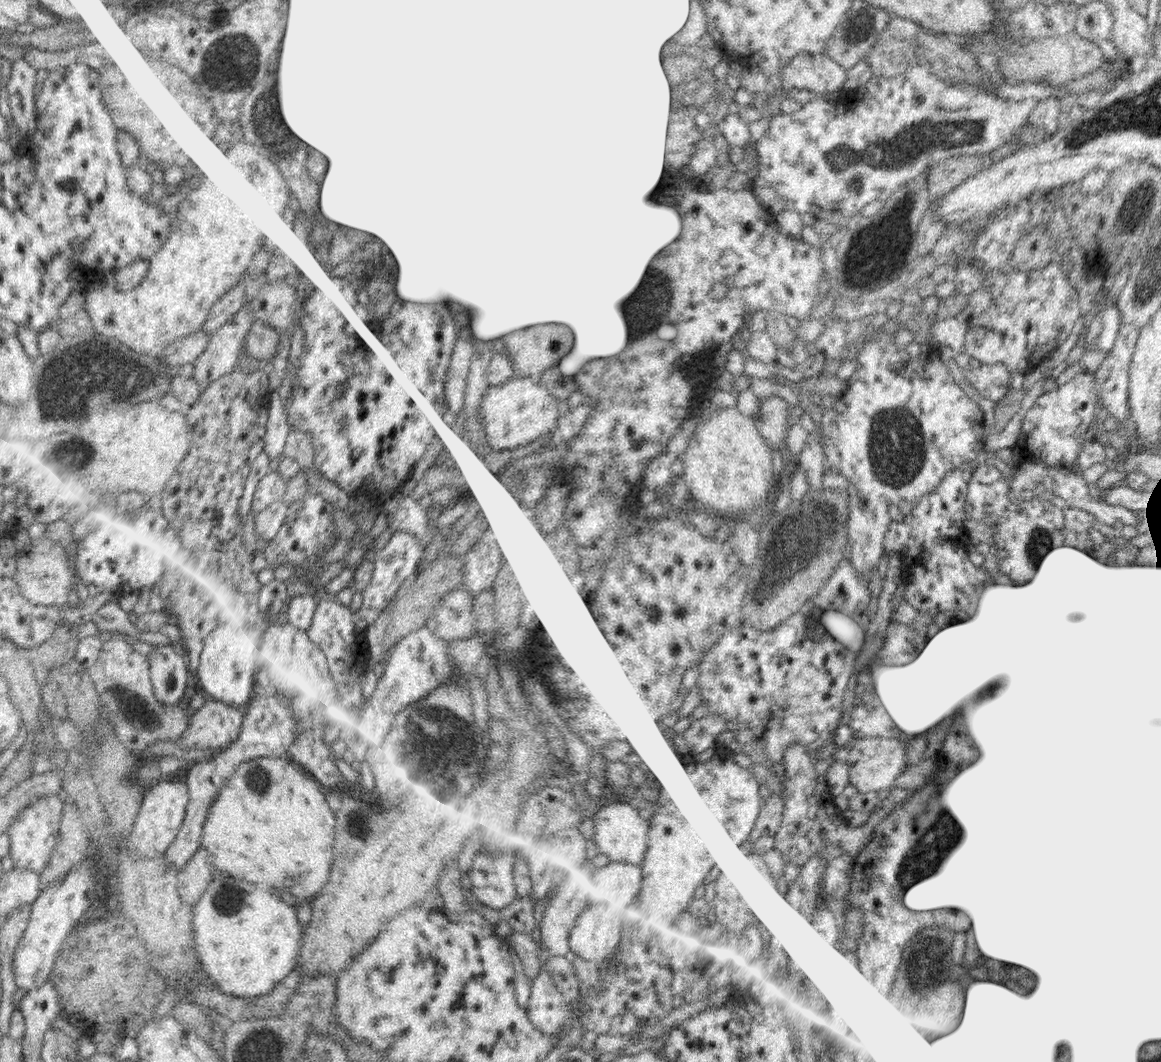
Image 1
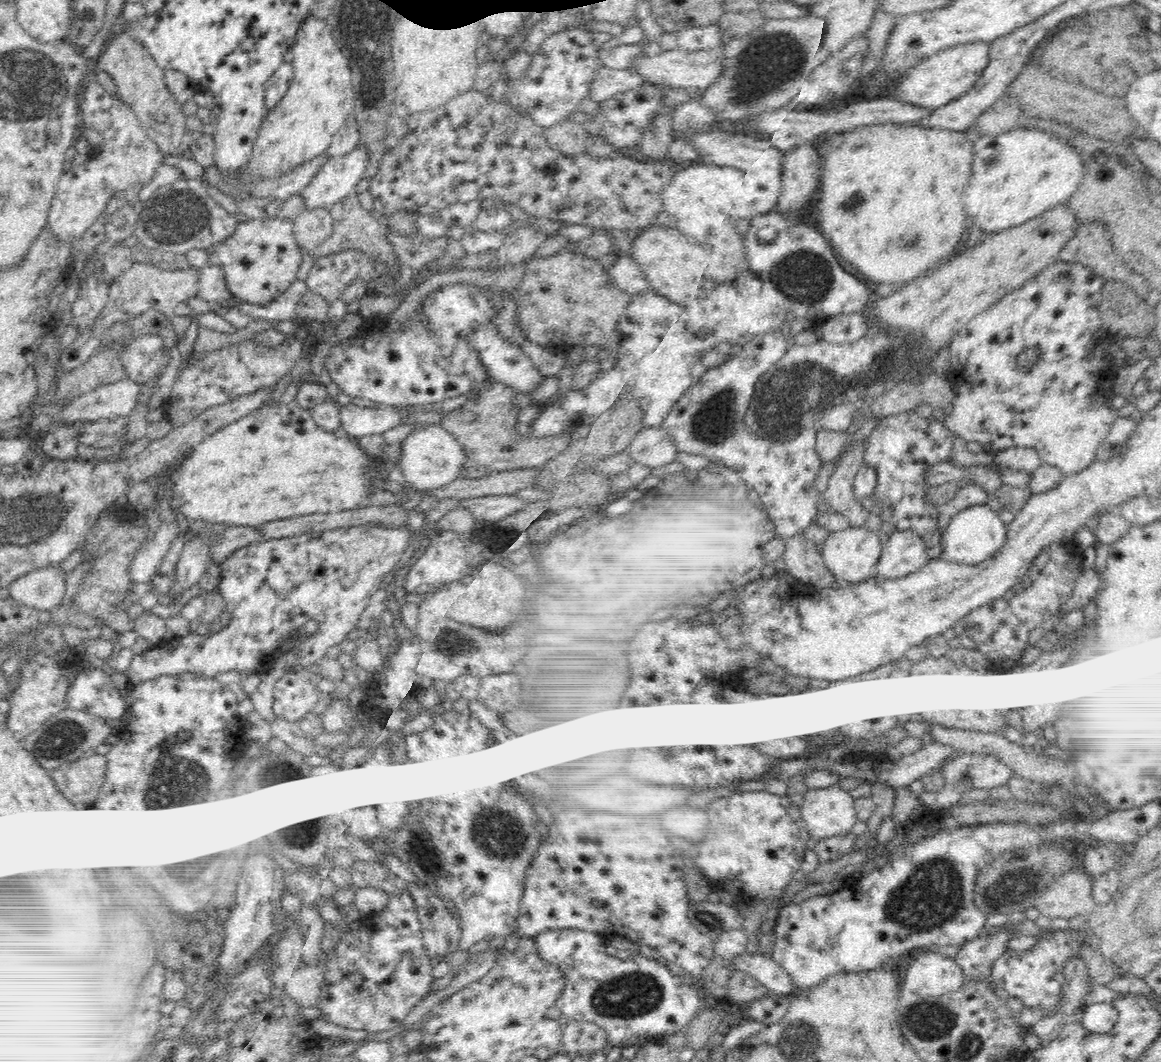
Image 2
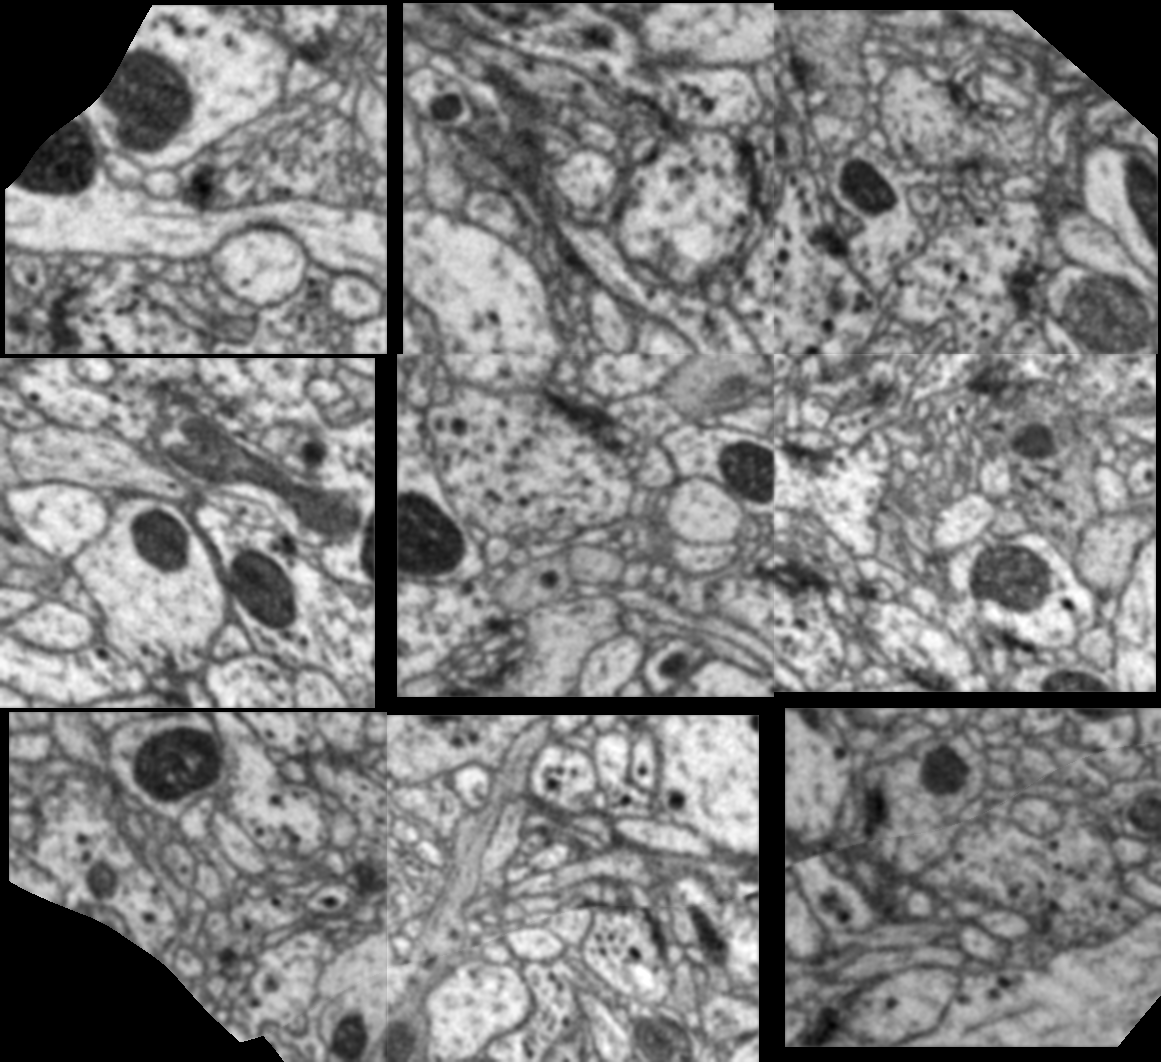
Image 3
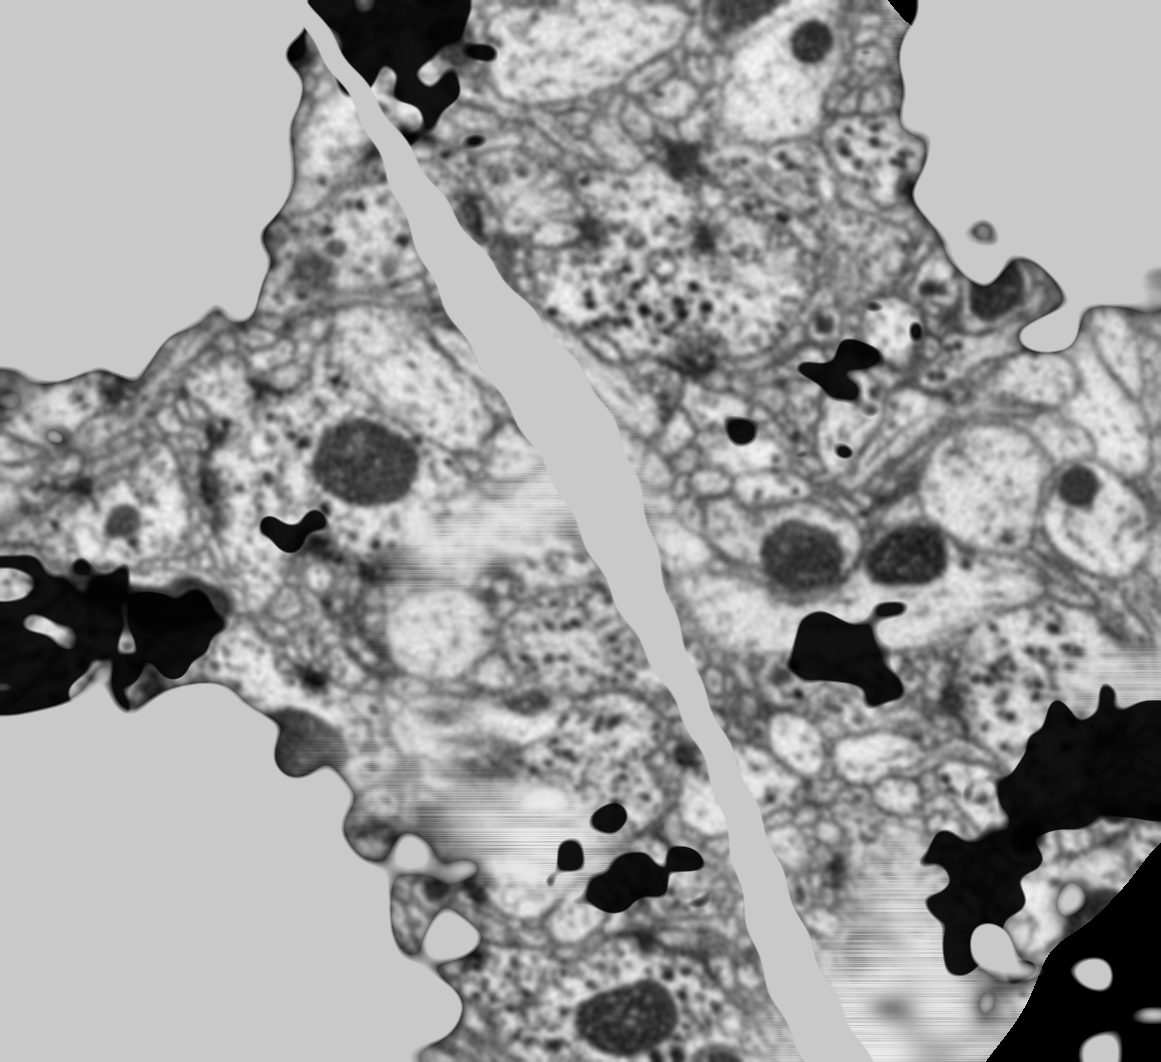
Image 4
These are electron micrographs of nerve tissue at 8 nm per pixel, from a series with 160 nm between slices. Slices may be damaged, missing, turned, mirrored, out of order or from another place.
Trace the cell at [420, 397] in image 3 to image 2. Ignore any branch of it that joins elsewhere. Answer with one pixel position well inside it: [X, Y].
[807, 564]

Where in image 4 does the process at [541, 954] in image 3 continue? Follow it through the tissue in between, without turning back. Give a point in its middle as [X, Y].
[676, 97]

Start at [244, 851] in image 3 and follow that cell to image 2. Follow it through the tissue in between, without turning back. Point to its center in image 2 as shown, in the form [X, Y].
[691, 71]

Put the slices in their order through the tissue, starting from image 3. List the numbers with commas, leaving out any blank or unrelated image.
3, 2, 1, 4

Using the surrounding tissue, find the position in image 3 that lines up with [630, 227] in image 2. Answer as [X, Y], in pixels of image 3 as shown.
[340, 745]

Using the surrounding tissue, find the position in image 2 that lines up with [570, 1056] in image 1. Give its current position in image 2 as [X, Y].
[1092, 519]

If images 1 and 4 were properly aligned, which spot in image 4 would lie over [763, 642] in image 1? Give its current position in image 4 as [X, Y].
[551, 724]

